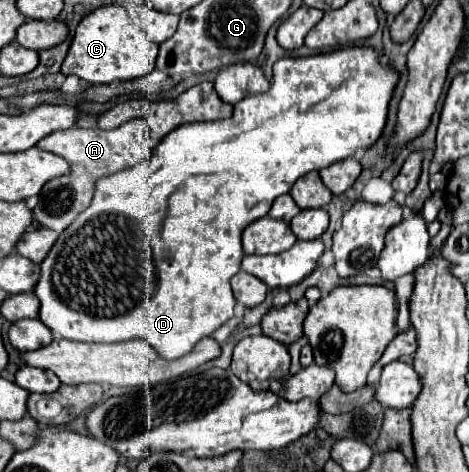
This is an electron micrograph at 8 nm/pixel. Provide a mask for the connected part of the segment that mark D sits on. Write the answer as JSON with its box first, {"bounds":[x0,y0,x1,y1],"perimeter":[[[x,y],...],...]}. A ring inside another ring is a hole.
{"bounds":[34,46,402,360],"perimeter":[[[350,46],[326,54],[306,56],[306,58],[282,58],[274,64],[270,90],[266,94],[246,96],[244,100],[240,100],[234,106],[230,118],[212,120],[212,122],[190,122],[178,126],[176,130],[172,130],[162,138],[162,142],[154,148],[150,160],[136,164],[134,168],[120,170],[116,174],[100,178],[96,182],[96,192],[88,210],[80,212],[80,216],[76,216],[76,220],[58,236],[56,244],[52,246],[52,252],[48,252],[48,256],[40,264],[40,280],[34,288],[34,294],[40,300],[40,314],[38,314],[40,322],[48,326],[54,334],[60,334],[62,338],[76,342],[124,342],[130,338],[144,338],[166,360],[176,360],[192,352],[192,348],[202,338],[210,336],[216,328],[220,328],[226,320],[234,316],[236,300],[230,290],[230,278],[240,272],[240,262],[244,258],[240,244],[242,230],[250,222],[266,216],[274,198],[286,194],[300,176],[312,170],[322,170],[344,158],[350,158],[358,150],[368,150],[382,136],[388,120],[388,104],[392,100],[394,88],[398,86],[402,74],[390,64],[382,64],[380,56],[382,54],[372,46]],[[86,294],[92,294],[92,298],[96,296],[96,300],[86,300]]]}

